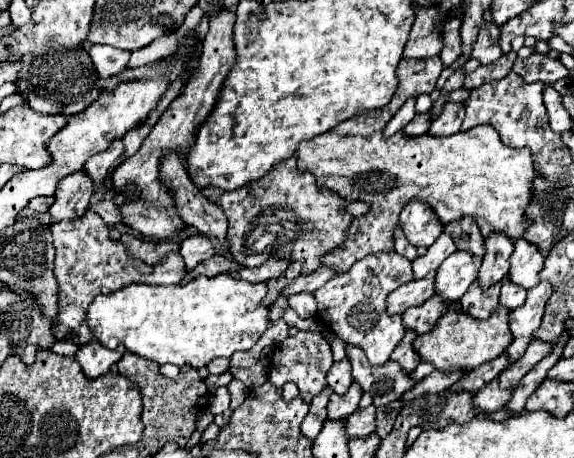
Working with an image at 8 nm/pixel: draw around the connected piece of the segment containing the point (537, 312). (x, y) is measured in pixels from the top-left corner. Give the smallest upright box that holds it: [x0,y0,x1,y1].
[505,282,551,362]

